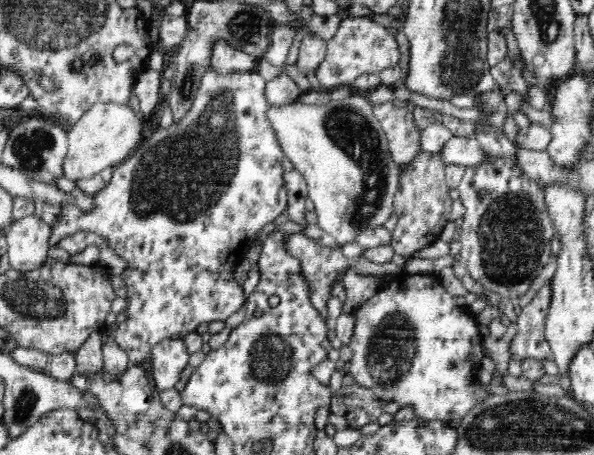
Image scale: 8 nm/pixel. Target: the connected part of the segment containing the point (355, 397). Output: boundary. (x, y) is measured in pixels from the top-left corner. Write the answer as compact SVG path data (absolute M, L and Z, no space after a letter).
M346 365L343 373L341 388L332 394L330 412L347 418L349 428L361 429L365 424L377 421L381 416L384 412L383 401L377 399L372 390L359 385L347 373Z

